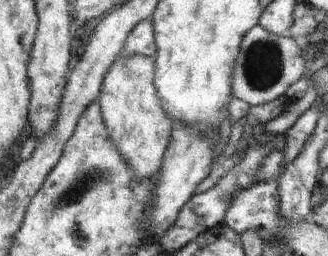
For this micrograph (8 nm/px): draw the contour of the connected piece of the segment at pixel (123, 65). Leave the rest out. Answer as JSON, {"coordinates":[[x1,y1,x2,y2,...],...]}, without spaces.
{"coordinates":[[123,56,109,67,97,97,106,134,132,168,134,178,152,178,159,172,164,152,168,148,173,126,168,114,160,108,160,98,154,88,154,59,146,56]]}

